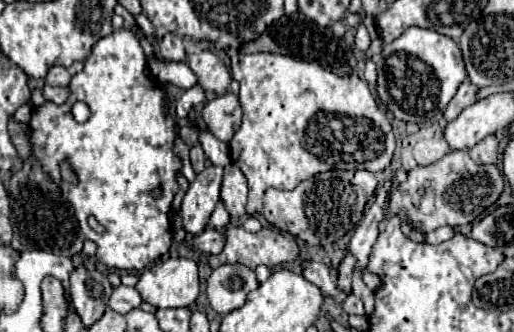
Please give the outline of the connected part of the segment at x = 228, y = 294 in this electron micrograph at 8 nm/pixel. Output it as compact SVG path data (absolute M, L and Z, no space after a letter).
M241 263L219 265L207 279L207 297L211 307L225 315L233 309L239 309L247 295L257 287L259 283L253 269L247 269Z

